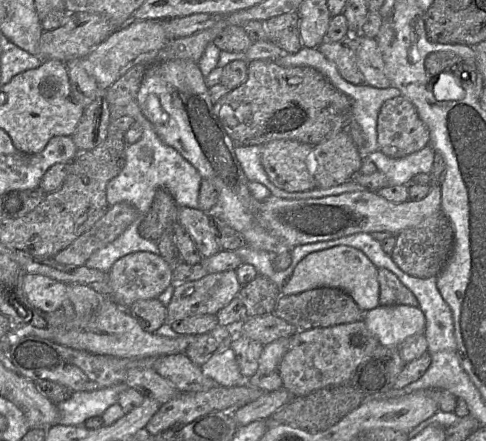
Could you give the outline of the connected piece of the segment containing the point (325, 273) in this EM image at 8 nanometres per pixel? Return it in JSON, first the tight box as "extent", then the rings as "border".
{"extent":[281,245,379,312],"border":[[[345,245],[314,251],[294,268],[281,294],[294,295],[318,287],[333,287],[348,293],[364,312],[379,306],[378,268],[360,250]]]}

